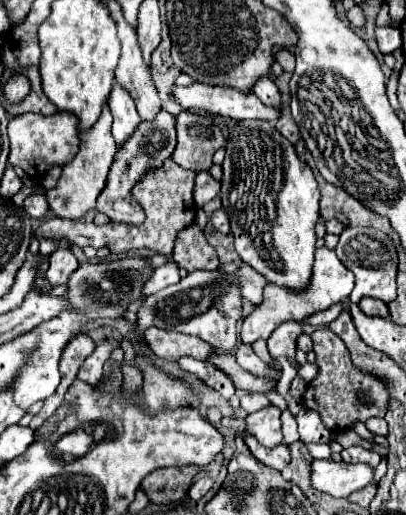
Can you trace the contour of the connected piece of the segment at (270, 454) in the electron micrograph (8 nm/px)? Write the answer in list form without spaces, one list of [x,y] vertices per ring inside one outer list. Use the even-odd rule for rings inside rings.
[[[244,432],[244,442],[250,448],[250,452],[266,466],[274,468],[274,470],[282,470],[288,462],[290,462],[290,450],[286,444],[278,444],[274,448],[264,448],[252,434]]]

